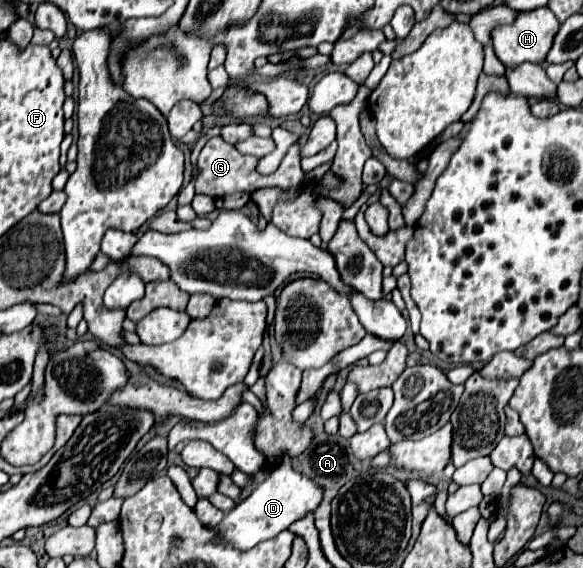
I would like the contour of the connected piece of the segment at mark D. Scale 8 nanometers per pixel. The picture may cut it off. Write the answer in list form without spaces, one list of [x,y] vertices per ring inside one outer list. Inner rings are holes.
[[[285,454],[283,464],[279,468],[275,468],[265,482],[257,484],[257,488],[245,502],[241,502],[235,510],[225,514],[225,520],[217,526],[217,532],[225,542],[233,544],[235,548],[249,550],[249,548],[257,546],[259,542],[277,536],[279,532],[287,530],[293,522],[305,518],[307,514],[311,514],[319,508],[321,498],[323,498],[323,488],[317,486],[305,474],[295,472],[291,468],[291,461],[289,455]]]

